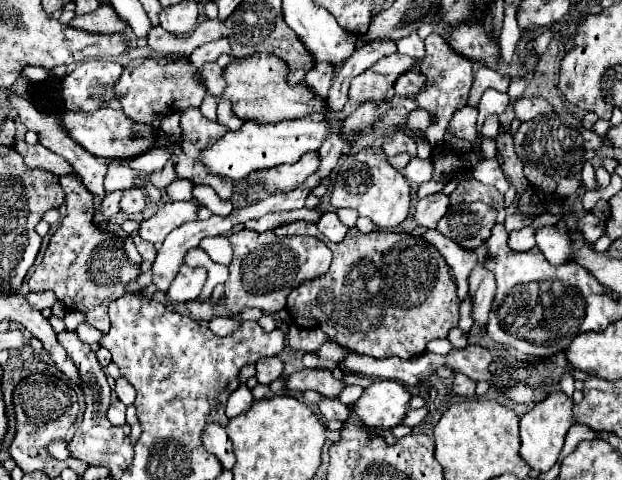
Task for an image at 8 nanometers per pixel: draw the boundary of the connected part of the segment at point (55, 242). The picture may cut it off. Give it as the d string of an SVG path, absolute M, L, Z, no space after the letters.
M71 173L61 175L59 185L65 191L67 215L53 231L49 239L49 247L43 255L43 261L29 277L29 287L31 291L51 289L67 309L77 309L87 313L87 323L107 333L107 327L109 327L107 307L111 301L119 299L125 293L125 285L129 281L137 279L139 267L127 261L121 239L113 239L111 233L99 231L93 225L93 219L91 219L95 211L93 197L91 193L85 191L79 177Z

